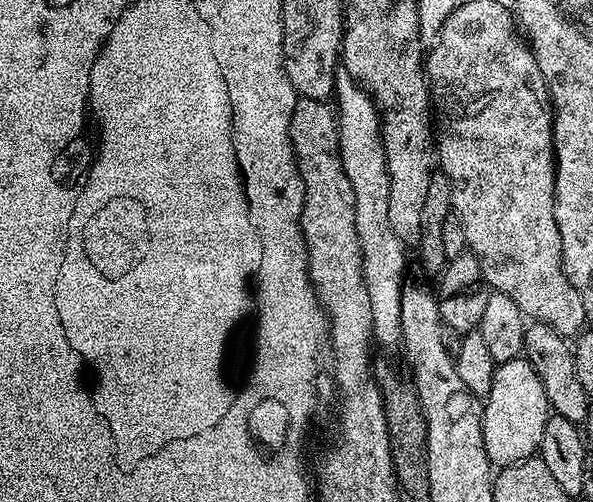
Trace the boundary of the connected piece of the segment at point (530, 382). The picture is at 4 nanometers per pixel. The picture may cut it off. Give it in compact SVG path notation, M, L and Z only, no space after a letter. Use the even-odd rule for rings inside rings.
M527 358L496 366L494 383L490 386L490 394L483 401L483 406L484 445L491 464L517 464L531 460L539 453L542 430L546 430L550 409L546 390L542 390L542 382Z

